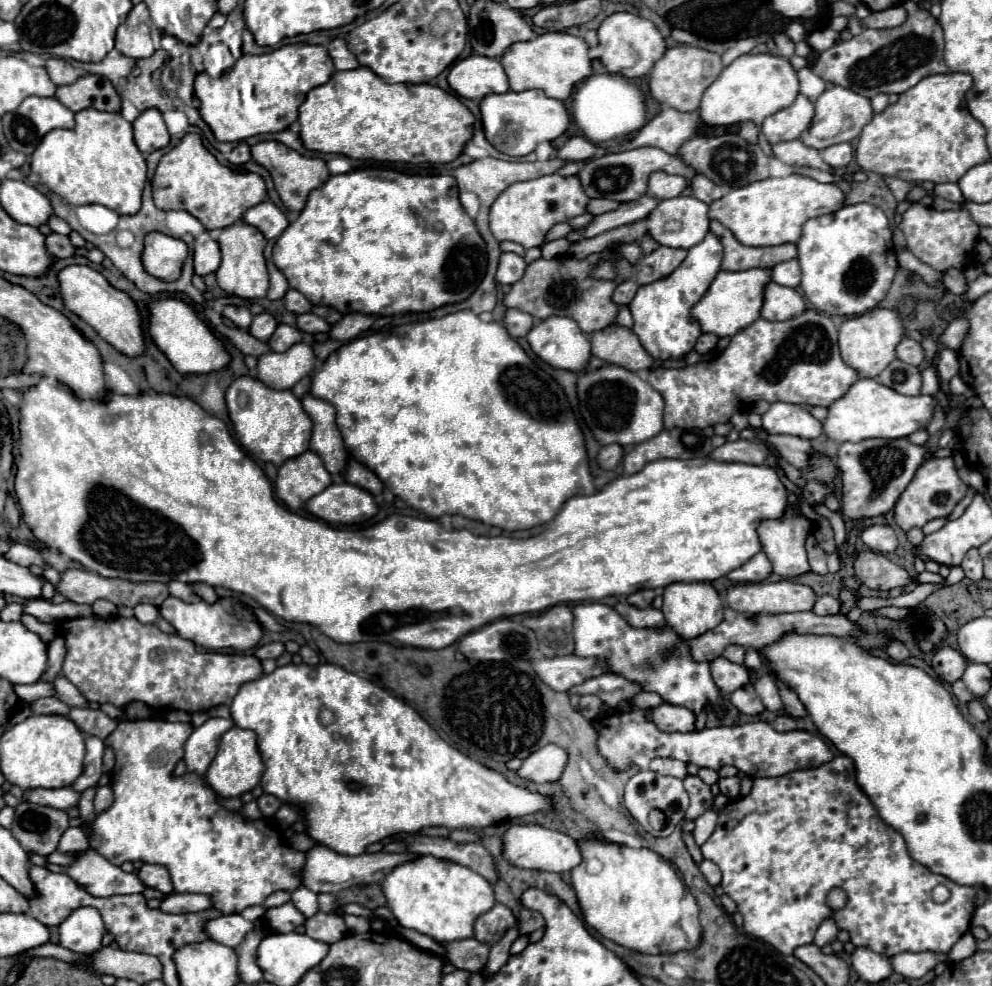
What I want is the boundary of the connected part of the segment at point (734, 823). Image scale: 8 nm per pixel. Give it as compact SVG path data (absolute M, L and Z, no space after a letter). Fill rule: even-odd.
M845 755L835 757L819 769L801 769L773 779L755 779L747 797L727 803L719 813L717 829L701 845L701 851L705 859L721 869L721 887L737 903L745 921L745 933L767 941L783 955L791 955L799 945L811 943L821 921L829 917L835 919L839 929L851 933L855 947L869 947L885 957L893 957L901 951L947 953L971 925L975 887L953 883L909 857L901 833L877 815L869 797L859 789L855 765L851 757ZM939 883L947 885L951 891L945 903L931 899L931 891ZM835 887L847 893L847 905L839 911L833 911L825 903L827 893Z

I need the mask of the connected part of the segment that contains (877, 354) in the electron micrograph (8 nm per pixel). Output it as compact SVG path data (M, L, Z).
M871 309L863 313L861 317L851 317L843 321L839 327L839 347L843 361L859 371L861 377L875 379L893 359L895 359L895 347L903 339L903 325L899 315L893 309Z

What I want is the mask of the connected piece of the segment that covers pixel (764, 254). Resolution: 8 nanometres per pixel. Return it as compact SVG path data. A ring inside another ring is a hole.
M711 221L709 231L715 233L725 247L723 265L721 265L721 269L725 269L725 271L745 271L745 269L753 269L753 267L775 267L777 263L797 257L797 247L793 243L785 243L785 245L777 245L777 247L745 247L719 221Z

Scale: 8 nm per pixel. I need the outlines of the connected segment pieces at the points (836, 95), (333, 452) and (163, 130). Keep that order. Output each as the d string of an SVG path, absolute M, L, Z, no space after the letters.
M835 85L835 87L827 89L815 101L815 117L813 117L809 129L803 131L801 141L813 149L825 149L825 147L831 147L831 145L843 143L843 141L853 141L855 137L859 137L861 129L871 121L871 117L873 117L873 109L871 109L871 101L867 97L863 97L851 89Z
M309 393L301 399L301 403L313 421L311 449L323 459L325 469L331 475L341 475L343 465L347 463L347 449L335 425L335 407L323 399L311 397Z
M157 109L143 111L133 123L133 131L141 153L153 153L169 145L169 131Z

